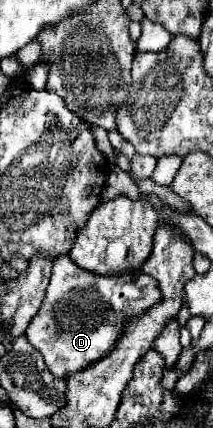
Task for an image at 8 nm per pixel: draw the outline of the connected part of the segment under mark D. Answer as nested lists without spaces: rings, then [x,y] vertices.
[[[62,255],[54,259],[46,297],[38,313],[32,317],[26,329],[26,337],[42,353],[46,367],[54,377],[68,377],[70,373],[86,369],[88,365],[98,361],[98,357],[102,359],[104,355],[108,355],[120,335],[122,321],[146,311],[156,301],[160,301],[158,285],[140,269],[112,277],[96,275],[74,265],[68,255]]]

